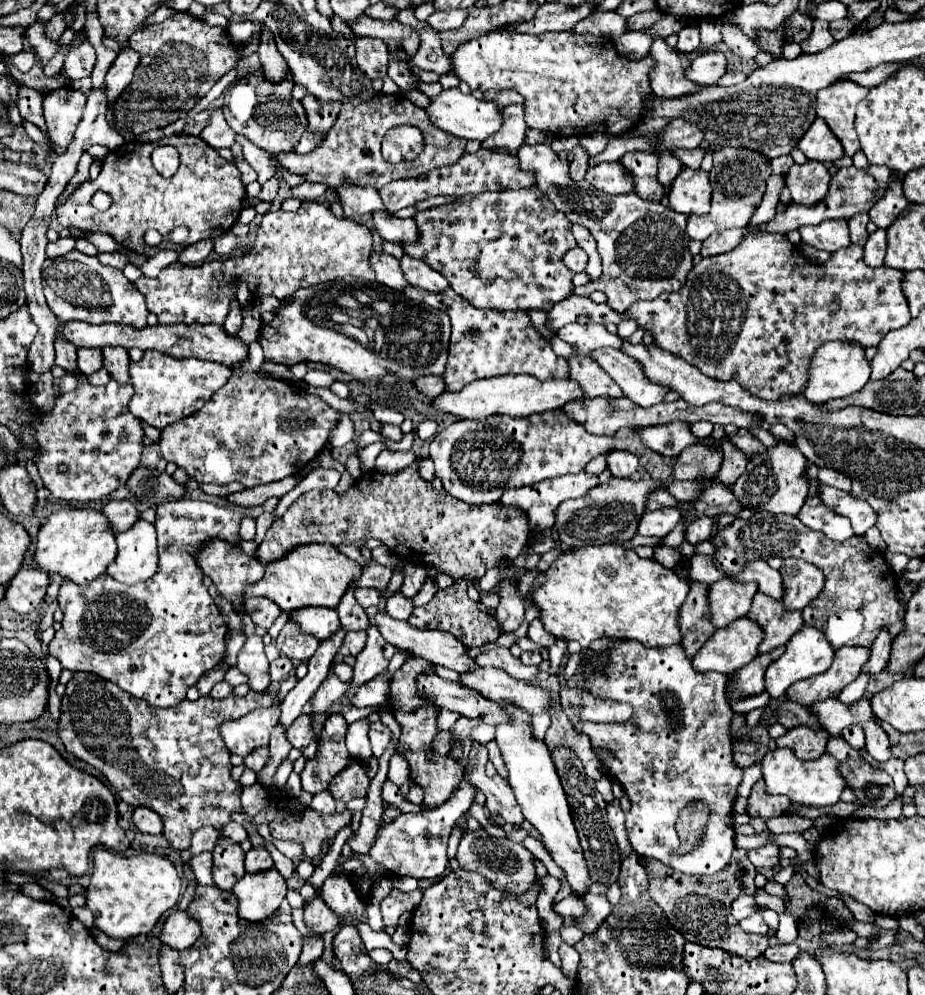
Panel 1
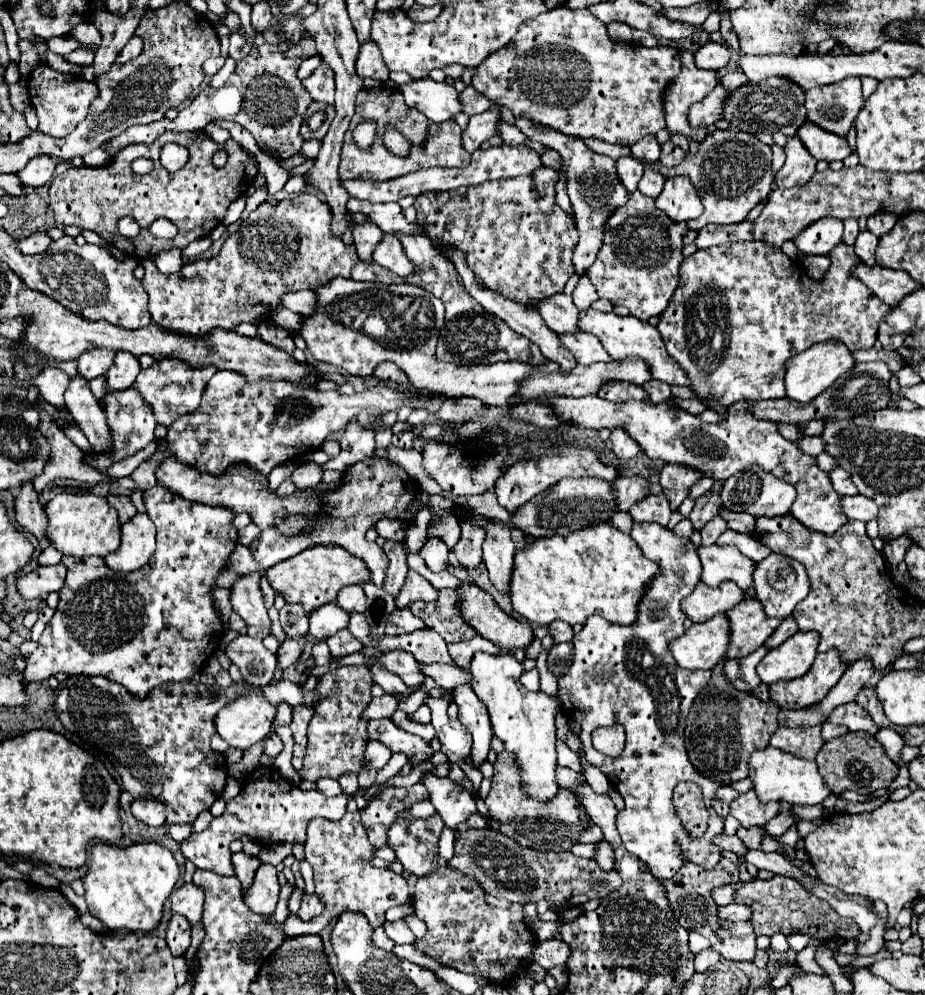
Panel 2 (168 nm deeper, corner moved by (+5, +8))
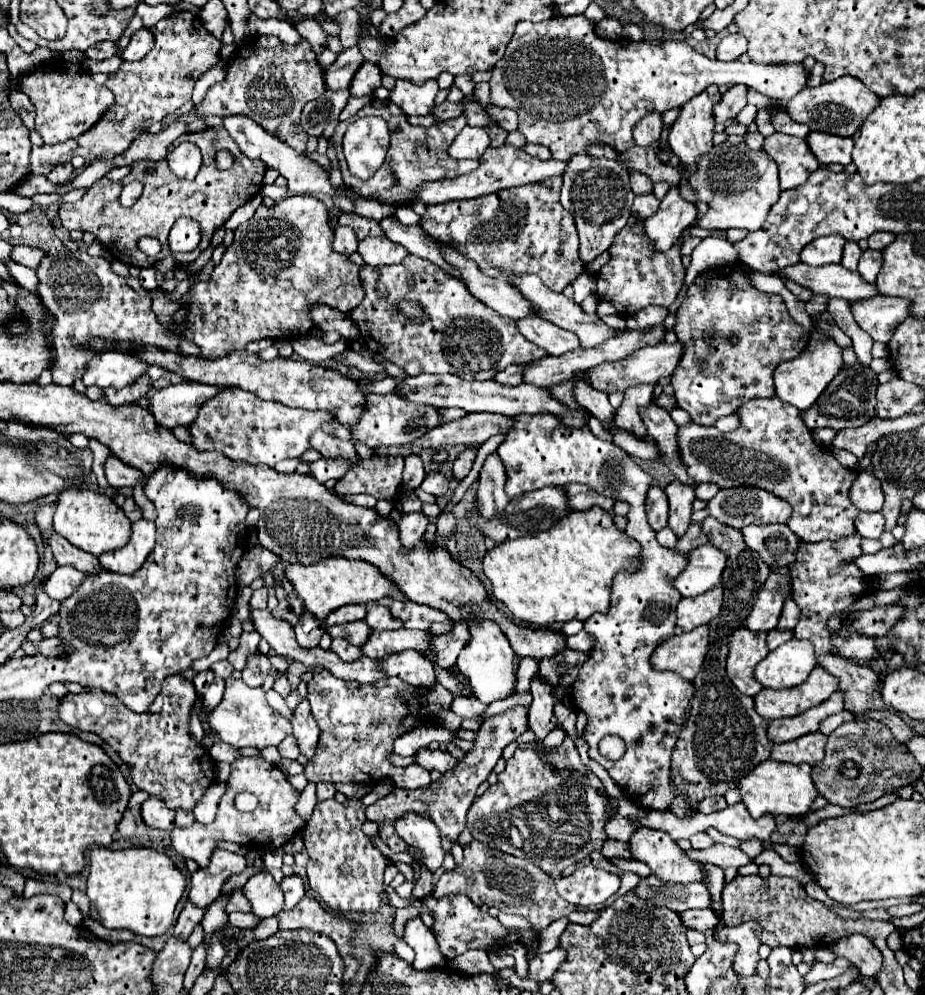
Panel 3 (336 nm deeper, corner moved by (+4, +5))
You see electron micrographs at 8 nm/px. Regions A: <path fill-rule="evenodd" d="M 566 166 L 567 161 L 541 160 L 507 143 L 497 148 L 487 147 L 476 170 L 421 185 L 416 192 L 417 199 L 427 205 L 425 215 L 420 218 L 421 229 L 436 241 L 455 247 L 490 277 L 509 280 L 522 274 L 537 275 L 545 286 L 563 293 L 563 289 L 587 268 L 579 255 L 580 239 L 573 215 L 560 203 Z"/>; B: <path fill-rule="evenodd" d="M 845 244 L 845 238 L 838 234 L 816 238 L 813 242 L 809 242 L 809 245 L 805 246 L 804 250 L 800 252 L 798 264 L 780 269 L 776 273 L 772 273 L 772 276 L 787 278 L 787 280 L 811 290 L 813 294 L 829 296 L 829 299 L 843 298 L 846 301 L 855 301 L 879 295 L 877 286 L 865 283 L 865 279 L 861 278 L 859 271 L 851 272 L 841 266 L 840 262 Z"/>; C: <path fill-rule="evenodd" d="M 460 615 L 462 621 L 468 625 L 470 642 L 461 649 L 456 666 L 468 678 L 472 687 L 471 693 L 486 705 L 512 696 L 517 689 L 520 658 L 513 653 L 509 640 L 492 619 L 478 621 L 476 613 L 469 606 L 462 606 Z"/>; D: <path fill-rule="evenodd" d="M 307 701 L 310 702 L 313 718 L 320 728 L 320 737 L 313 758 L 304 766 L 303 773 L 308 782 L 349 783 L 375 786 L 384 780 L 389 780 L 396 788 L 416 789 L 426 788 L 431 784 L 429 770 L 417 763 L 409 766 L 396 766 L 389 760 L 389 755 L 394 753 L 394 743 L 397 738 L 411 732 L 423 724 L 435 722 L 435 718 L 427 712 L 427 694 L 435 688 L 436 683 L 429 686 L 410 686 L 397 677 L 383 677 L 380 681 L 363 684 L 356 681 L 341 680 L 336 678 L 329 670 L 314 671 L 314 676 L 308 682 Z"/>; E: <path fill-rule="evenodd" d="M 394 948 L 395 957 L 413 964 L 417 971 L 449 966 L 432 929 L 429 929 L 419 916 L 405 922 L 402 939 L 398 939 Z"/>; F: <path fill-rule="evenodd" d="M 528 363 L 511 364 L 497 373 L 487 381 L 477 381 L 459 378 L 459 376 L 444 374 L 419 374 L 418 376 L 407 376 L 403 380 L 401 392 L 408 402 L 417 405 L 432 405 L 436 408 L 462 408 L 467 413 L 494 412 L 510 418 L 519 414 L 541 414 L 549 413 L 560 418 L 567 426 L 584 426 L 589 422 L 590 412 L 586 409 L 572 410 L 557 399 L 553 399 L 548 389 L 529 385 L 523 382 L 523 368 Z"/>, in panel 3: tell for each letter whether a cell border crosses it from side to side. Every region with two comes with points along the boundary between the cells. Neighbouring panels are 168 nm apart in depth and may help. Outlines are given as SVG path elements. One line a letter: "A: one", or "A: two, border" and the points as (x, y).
A: two, border (561, 177), (546, 177), (537, 182), (500, 189), (471, 199), (427, 205)
B: two, border (800, 261), (815, 266), (840, 263)
C: one
D: one
E: two, border (401, 939), (414, 951), (415, 956), (412, 963)
F: two, border (492, 379), (506, 385), (516, 385), (523, 382)

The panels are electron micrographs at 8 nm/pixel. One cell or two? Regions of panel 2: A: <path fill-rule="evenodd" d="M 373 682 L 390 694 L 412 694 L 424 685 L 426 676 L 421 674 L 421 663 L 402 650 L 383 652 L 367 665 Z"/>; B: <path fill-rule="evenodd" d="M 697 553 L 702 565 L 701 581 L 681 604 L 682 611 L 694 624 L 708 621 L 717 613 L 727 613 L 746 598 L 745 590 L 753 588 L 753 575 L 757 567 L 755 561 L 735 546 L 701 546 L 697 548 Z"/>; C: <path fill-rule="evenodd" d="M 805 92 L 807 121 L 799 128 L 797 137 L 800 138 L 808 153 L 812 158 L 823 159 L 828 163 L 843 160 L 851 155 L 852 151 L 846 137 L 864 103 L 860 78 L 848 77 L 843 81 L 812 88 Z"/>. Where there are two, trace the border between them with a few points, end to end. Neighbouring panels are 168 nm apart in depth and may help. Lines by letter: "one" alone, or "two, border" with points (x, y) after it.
A: two, border (371, 662), (380, 663), (409, 687), (415, 688)
B: two, border (701, 580), (710, 586), (716, 586), (724, 581), (733, 581), (744, 590)
C: two, border (807, 120), (809, 119), (824, 129), (845, 138)

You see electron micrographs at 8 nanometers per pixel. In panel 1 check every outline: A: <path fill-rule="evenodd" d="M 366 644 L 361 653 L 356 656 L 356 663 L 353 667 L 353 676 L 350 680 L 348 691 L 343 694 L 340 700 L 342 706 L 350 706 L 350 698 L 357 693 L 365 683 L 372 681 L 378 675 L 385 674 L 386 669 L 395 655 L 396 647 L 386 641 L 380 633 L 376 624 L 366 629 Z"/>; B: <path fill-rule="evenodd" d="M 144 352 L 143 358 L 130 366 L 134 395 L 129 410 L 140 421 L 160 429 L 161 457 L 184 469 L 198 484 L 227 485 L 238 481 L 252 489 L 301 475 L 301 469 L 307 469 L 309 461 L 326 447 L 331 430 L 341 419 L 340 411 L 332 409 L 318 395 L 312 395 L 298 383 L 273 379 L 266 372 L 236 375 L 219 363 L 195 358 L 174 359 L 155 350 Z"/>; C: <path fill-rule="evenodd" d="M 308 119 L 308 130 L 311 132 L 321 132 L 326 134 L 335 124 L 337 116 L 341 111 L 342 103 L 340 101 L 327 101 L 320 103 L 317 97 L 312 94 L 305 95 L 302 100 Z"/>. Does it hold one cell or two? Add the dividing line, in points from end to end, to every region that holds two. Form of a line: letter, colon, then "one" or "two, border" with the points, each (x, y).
A: one
B: two, border (232, 373), (199, 410), (185, 418), (176, 420), (161, 431)
C: one

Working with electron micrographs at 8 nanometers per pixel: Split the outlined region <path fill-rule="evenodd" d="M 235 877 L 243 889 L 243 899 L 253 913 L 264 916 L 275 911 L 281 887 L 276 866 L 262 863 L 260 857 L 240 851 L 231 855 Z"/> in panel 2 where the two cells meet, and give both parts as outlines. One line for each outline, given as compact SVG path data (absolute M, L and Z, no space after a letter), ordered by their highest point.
M240 851L231 855L231 861L233 870L235 870L235 877L239 879L241 888L248 890L253 883L255 873L257 873L258 867L263 865L260 857L254 855L248 855L244 851Z
M264 863L258 867L251 887L243 890L243 899L253 913L271 915L279 901L280 890L276 866Z

